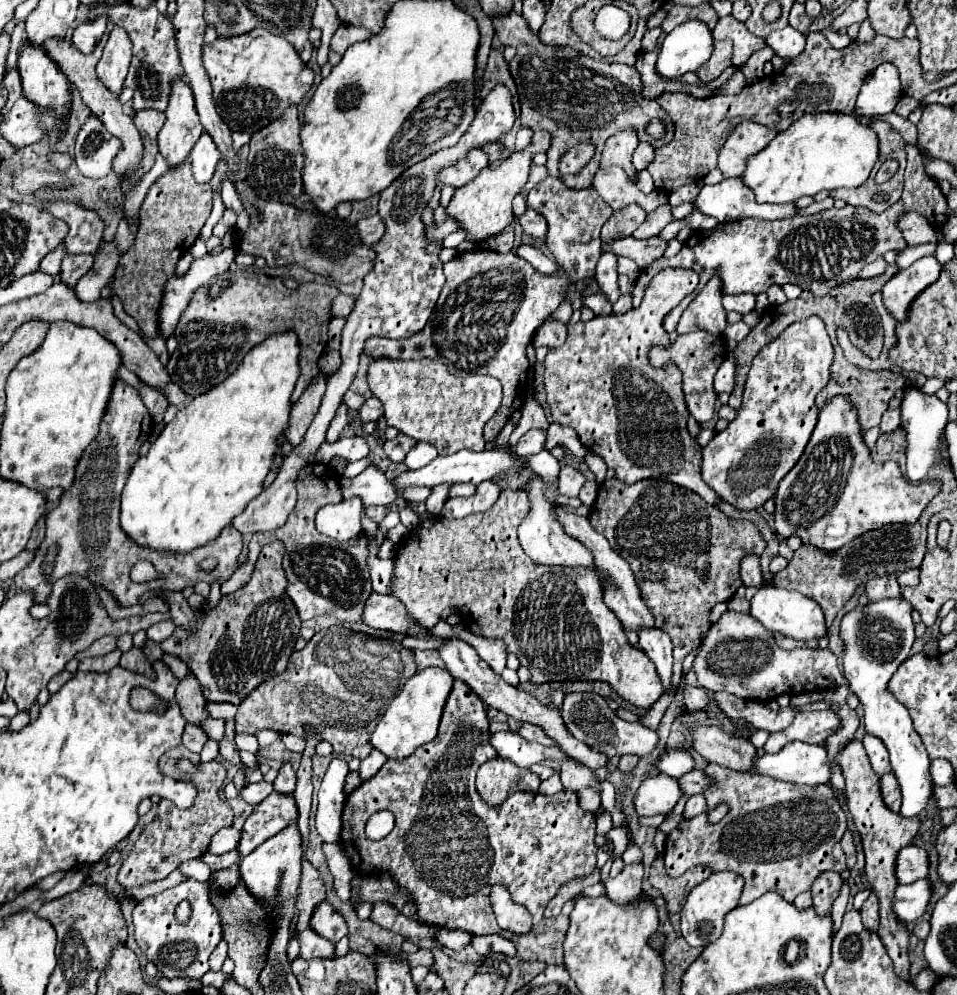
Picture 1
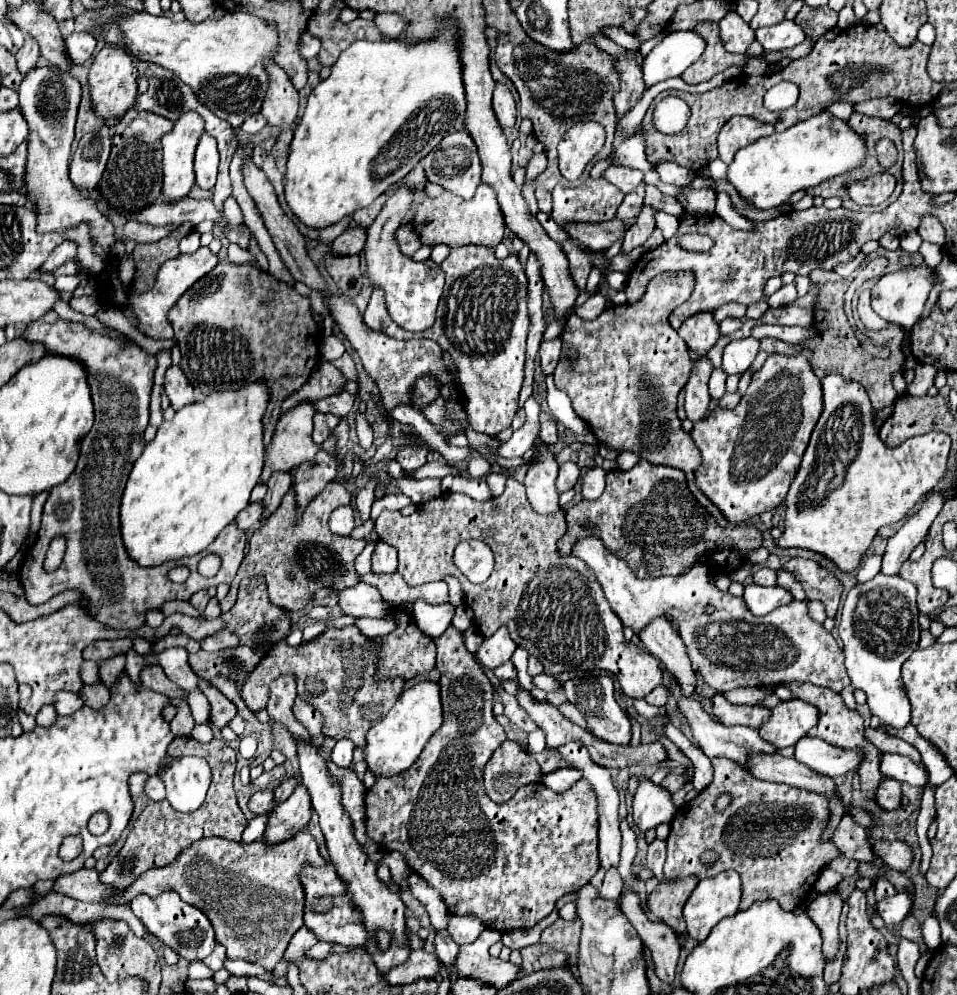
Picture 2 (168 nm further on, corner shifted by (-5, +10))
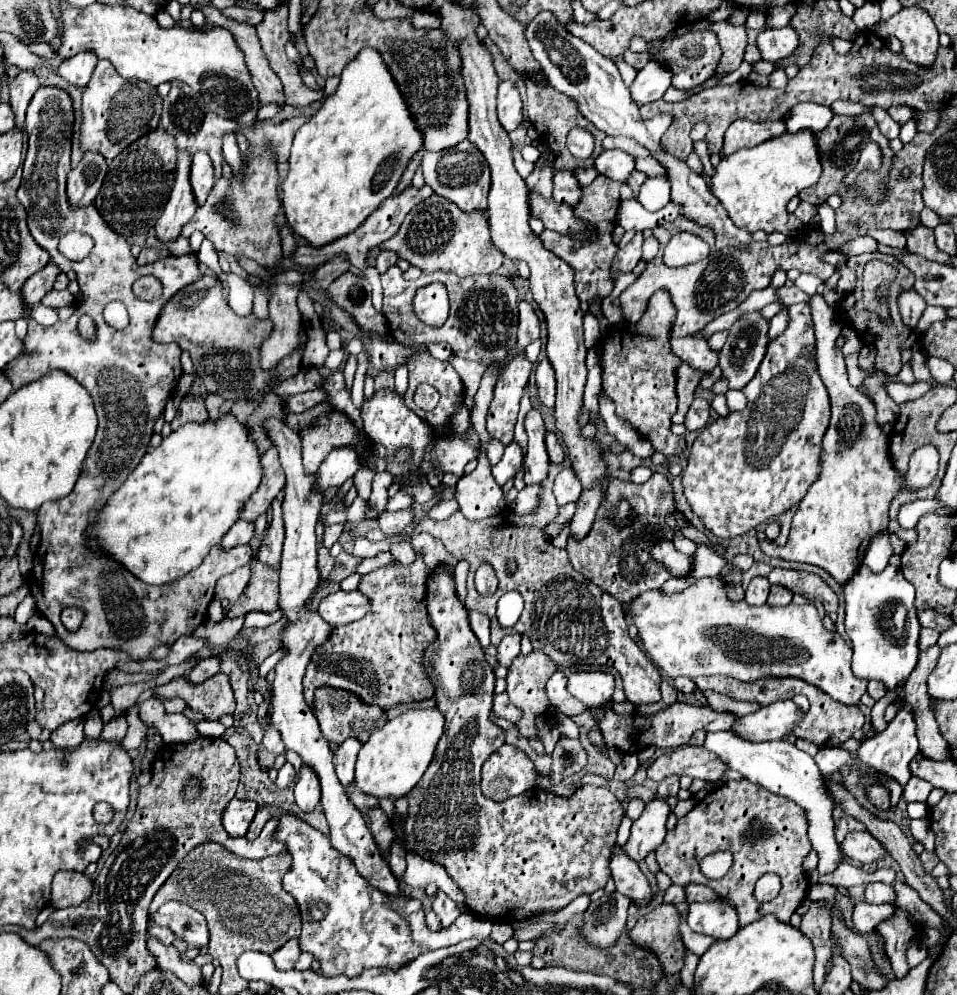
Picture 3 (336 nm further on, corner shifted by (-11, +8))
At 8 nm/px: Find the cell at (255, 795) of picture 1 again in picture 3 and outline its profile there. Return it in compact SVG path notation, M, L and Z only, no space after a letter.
M285 763L285 765L279 769L279 775L277 775L275 785L277 785L279 789L285 789L285 787L289 787L289 785L293 783L293 779L295 779L295 769L293 769L291 763Z

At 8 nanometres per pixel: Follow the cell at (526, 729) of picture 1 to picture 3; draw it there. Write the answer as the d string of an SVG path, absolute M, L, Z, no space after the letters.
M507 693L495 695L495 701L493 701L493 713L499 715L499 717L503 717L503 719L509 719L511 723L517 723L517 721L521 719L521 715L523 715L521 709L517 709L517 707L509 701Z

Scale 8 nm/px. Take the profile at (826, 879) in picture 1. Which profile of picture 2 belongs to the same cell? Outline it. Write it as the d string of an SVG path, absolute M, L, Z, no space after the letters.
M821 893L815 901L809 903L807 915L819 927L823 935L823 955L825 963L833 961L839 951L839 915L843 901L839 893Z

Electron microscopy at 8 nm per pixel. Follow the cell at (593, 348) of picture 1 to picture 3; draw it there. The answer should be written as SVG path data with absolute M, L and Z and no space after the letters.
M659 289L651 295L649 307L641 321L621 321L617 325L611 325L611 331L601 337L597 343L599 349L599 361L601 361L601 379L603 379L603 393L615 403L615 413L625 419L643 439L647 439L655 451L661 451L669 461L677 461L687 451L685 437L673 435L671 431L671 417L677 409L677 367L683 363L673 351L671 351L671 329L675 323L675 305L671 295L665 289Z

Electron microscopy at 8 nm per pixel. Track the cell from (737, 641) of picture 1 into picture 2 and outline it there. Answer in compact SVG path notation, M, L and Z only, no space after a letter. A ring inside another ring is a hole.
M595 537L579 539L573 547L573 555L583 559L593 571L597 581L601 583L607 601L611 603L613 611L619 615L621 623L633 633L641 633L645 625L649 625L657 617L665 617L677 625L677 635L685 643L689 651L689 659L693 661L693 671L705 679L707 685L711 685L715 691L731 691L737 687L759 687L759 685L779 685L789 681L801 681L801 683L813 683L827 687L835 693L841 693L849 685L849 675L843 665L843 651L833 639L829 631L821 623L815 623L809 613L807 605L809 601L793 601L785 607L777 607L777 611L771 611L769 615L755 617L741 597L733 597L725 591L719 591L711 579L709 567L705 563L695 563L693 569L685 575L677 577L655 577L655 579L637 579L623 559L617 559L613 553L605 549L605 545ZM705 607L713 607L713 613L707 615Z

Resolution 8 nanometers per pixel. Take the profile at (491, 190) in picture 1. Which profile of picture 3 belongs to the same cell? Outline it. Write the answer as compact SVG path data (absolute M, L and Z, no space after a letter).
M435 193L427 201L411 209L401 229L381 247L399 253L401 259L407 259L411 265L421 267L423 273L431 273L435 269L451 269L459 273L459 277L475 273L495 273L505 257L491 241L489 219L481 209L463 213L455 203Z

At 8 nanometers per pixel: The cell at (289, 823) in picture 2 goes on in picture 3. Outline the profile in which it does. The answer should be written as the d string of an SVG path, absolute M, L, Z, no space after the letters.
M301 769L295 783L295 803L303 813L311 813L319 805L319 779L311 769Z

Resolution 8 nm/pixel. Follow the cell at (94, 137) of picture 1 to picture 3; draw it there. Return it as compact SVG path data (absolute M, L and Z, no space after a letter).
M87 151L79 165L67 177L67 195L73 207L83 207L95 201L103 177L107 173L107 159L101 153Z

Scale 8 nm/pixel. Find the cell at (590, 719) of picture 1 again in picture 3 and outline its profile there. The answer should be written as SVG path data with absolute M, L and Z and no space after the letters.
M571 673L567 691L579 699L587 709L601 709L607 701L613 701L615 679L611 673Z

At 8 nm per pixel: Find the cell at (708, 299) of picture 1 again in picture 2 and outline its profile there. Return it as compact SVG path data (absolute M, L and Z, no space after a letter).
M699 313L687 319L677 333L697 357L703 357L719 339L719 325L711 313Z

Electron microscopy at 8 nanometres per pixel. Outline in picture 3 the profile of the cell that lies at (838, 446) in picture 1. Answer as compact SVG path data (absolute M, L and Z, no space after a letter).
M817 293L811 297L809 305L813 309L815 323L819 375L831 397L831 421L821 447L821 473L793 515L787 545L779 547L765 541L761 543L761 549L769 557L817 565L829 571L835 581L845 585L861 567L861 559L873 537L887 531L889 505L901 493L903 485L909 491L919 491L933 483L939 467L939 451L935 445L923 445L915 449L905 473L891 465L887 453L887 433L875 421L873 401L859 393L847 379L843 353L835 345L835 339L841 333L841 321L837 319L835 307L827 305Z

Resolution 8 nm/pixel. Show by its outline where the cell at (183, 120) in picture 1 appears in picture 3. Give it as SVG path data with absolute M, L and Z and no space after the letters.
M179 151L177 153L177 167L175 167L175 185L171 197L163 209L155 225L155 235L161 241L175 241L179 237L179 229L193 217L197 209L197 201L191 189L191 153Z

